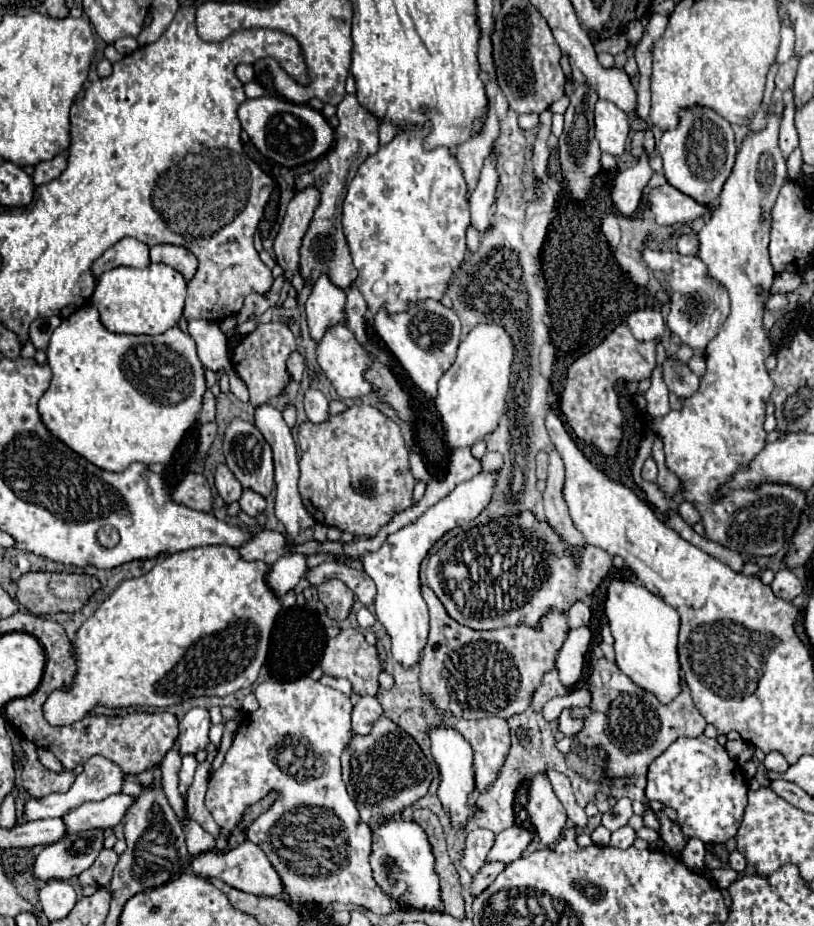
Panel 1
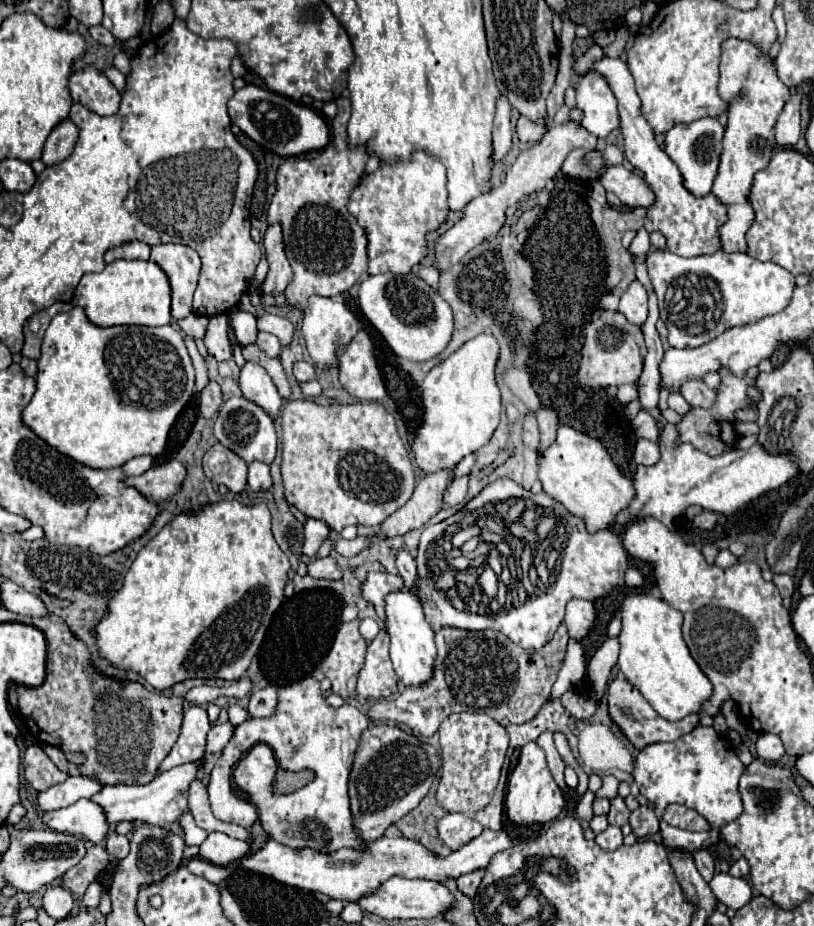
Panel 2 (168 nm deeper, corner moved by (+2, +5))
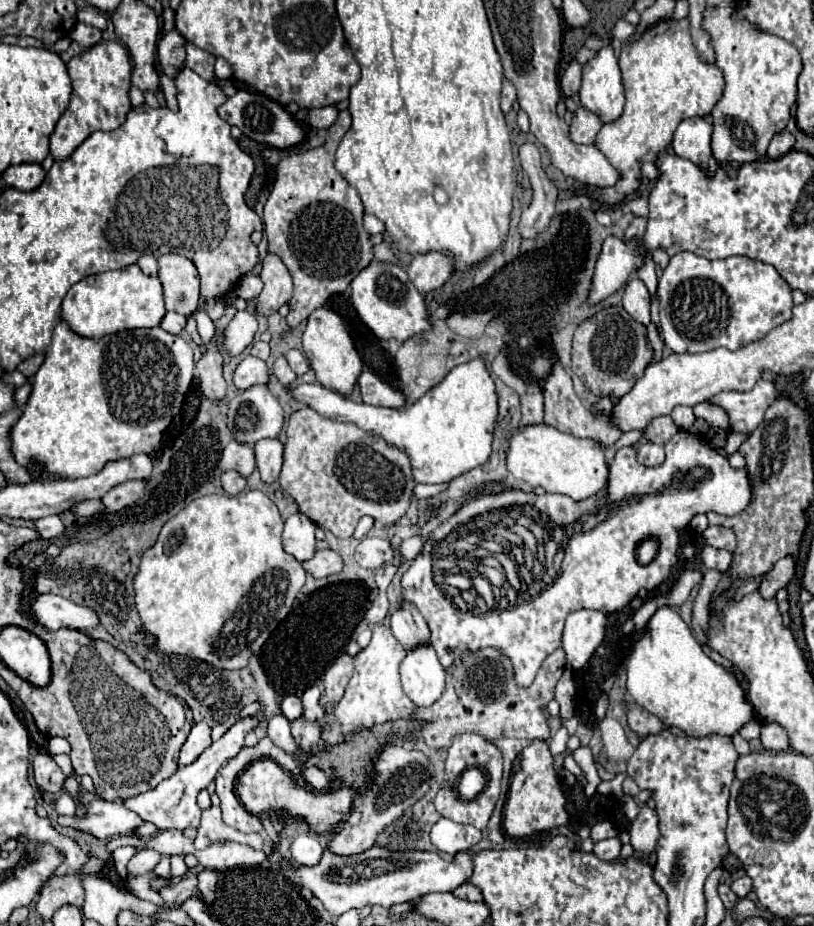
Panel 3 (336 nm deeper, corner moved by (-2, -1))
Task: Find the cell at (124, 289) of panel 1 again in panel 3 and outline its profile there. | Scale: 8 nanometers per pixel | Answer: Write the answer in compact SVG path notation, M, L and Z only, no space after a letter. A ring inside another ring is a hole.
M138 265L84 277L70 287L60 309L62 321L66 321L76 335L90 339L98 339L124 329L156 327L160 325L164 313L166 309L160 279L144 275Z

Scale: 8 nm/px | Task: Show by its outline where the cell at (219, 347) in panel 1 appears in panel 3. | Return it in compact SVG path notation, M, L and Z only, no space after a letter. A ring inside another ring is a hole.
M166 313L164 315L164 319L162 319L162 323L160 323L160 327L164 329L164 331L168 331L168 333L174 333L174 335L178 335L184 327L186 327L186 317L184 315L180 315L180 313Z

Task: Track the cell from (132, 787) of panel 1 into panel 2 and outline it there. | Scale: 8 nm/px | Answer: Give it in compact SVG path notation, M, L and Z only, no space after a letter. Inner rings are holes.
M192 705L184 713L182 721L182 733L172 747L170 755L162 761L162 765L156 771L156 777L162 775L164 771L180 765L180 763L190 763L198 761L206 753L206 735L210 731L210 719L206 715L206 709L200 705Z

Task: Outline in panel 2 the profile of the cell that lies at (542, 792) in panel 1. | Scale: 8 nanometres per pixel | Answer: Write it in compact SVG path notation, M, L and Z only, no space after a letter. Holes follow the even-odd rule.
M526 743L520 751L520 761L512 775L508 777L508 795L506 795L506 813L512 823L548 823L554 821L564 809L564 795L560 787L554 783L544 751L536 743Z

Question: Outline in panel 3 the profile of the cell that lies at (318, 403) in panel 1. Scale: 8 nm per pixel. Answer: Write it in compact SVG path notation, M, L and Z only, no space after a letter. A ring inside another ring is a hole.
M290 349L288 353L286 353L286 359L288 359L288 365L292 367L292 371L296 373L296 375L304 375L308 369L310 369L310 365L308 365L308 359L302 355L302 351L298 351L298 349Z

